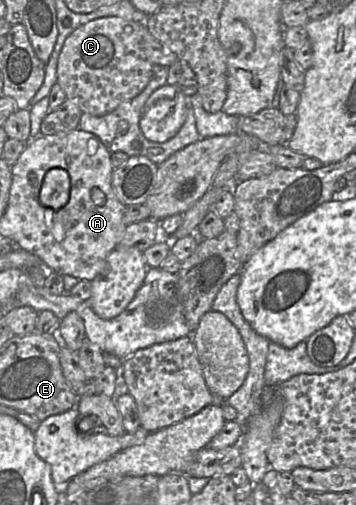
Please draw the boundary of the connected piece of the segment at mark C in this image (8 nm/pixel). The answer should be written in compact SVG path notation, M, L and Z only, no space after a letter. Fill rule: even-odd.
M104 17L90 21L74 30L65 40L57 64L57 82L66 99L75 103L82 113L103 116L115 110L119 104L140 94L152 76L152 66L143 50L141 40L147 30L144 23L119 17Z

